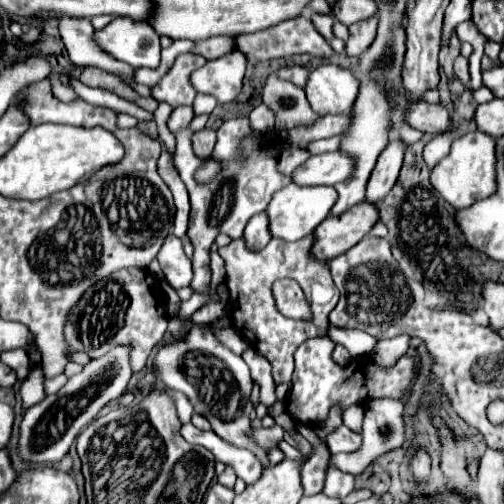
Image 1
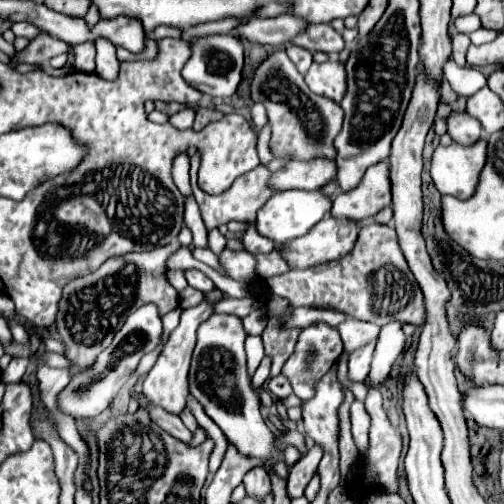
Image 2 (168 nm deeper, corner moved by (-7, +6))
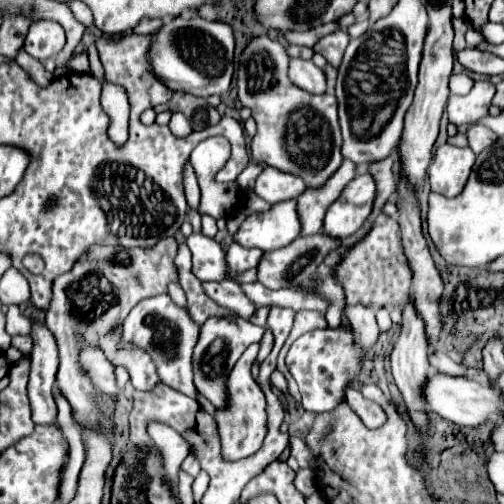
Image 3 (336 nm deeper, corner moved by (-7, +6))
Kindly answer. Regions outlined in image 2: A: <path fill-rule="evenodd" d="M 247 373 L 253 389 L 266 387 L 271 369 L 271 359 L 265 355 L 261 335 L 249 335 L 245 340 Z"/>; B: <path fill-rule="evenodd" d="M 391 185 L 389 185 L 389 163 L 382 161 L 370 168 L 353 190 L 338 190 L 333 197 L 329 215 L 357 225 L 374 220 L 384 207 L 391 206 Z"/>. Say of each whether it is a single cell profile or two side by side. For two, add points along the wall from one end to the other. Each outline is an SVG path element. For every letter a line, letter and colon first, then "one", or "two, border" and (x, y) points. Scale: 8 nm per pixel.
A: two, border (265, 355), (259, 361), (252, 378)
B: one

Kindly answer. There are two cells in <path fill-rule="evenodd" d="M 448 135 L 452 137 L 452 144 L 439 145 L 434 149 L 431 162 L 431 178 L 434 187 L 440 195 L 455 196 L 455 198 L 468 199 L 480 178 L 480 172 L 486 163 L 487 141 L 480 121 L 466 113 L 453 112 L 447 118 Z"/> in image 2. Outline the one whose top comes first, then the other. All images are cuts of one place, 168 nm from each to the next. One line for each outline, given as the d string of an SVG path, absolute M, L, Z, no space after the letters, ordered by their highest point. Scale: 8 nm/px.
M453 112L447 118L448 135L462 146L476 145L485 138L480 121L466 113Z
M486 138L472 146L462 146L453 141L452 144L439 145L434 149L430 173L440 195L470 198L486 163L486 152Z

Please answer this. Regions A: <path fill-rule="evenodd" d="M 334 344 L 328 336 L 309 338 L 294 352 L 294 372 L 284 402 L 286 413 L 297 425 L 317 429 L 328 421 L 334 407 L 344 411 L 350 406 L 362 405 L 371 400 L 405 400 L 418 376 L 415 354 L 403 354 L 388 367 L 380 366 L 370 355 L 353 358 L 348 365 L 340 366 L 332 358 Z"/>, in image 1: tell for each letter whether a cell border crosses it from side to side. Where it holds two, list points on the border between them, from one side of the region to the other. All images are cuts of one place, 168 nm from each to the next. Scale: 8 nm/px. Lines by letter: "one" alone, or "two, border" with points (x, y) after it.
A: one

